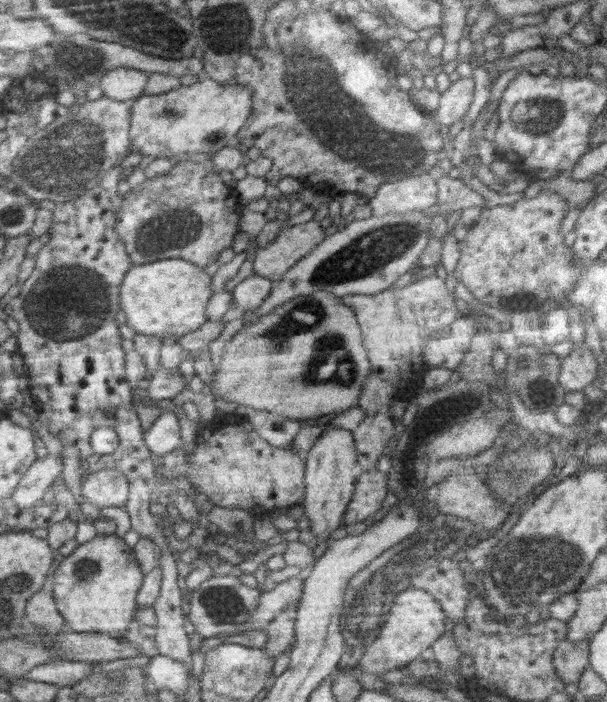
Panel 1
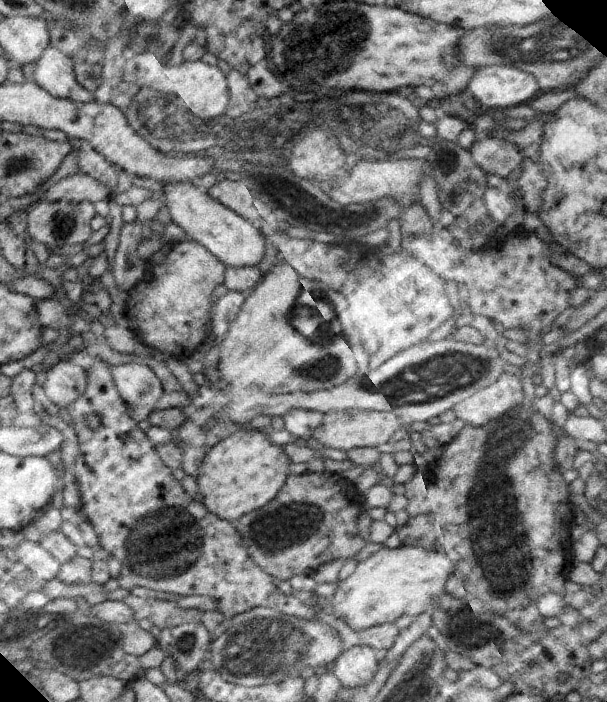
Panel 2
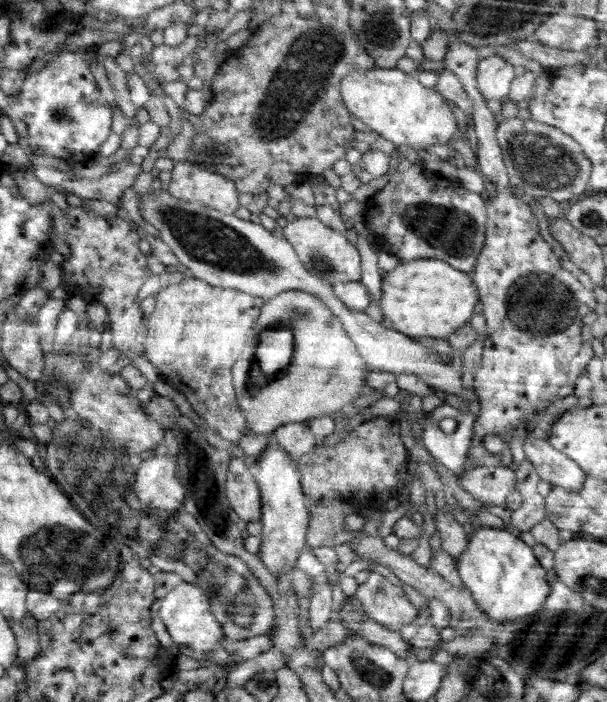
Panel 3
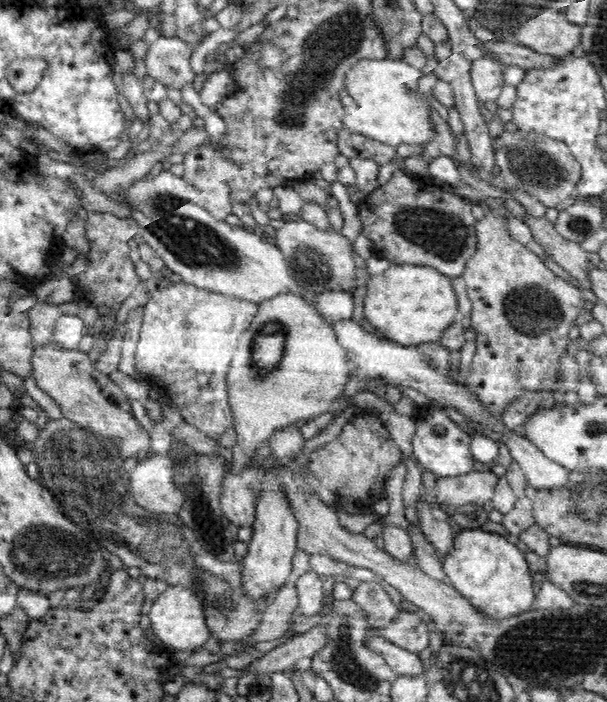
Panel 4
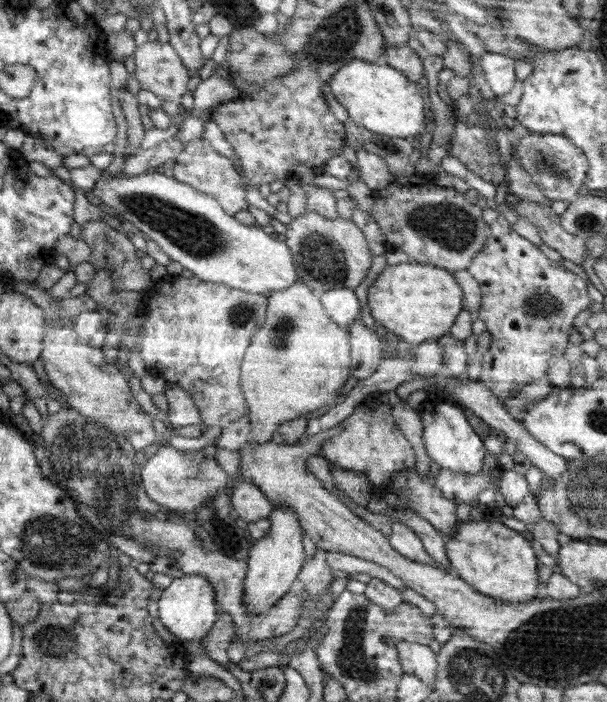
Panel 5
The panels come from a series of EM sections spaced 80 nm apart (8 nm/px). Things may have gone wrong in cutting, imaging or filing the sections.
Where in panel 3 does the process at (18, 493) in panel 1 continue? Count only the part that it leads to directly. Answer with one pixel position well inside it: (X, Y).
(559, 471)

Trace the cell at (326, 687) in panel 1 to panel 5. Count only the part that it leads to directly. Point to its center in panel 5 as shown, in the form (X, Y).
(294, 698)

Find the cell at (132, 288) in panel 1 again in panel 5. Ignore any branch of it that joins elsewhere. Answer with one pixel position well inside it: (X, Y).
(415, 302)

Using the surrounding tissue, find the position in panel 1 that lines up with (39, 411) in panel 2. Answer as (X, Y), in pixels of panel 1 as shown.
(72, 485)

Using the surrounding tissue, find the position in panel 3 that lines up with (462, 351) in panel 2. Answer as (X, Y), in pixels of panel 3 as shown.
(187, 248)

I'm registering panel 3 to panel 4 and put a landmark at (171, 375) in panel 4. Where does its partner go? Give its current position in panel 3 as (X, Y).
(181, 370)

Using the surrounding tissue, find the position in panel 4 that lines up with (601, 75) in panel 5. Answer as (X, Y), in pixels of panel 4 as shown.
(591, 80)

